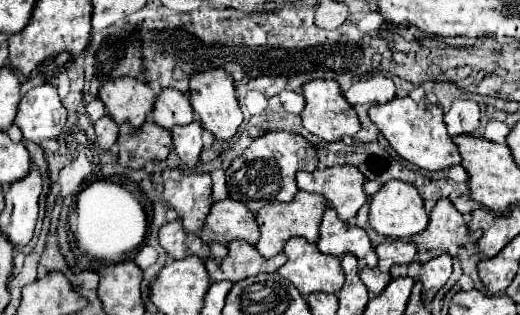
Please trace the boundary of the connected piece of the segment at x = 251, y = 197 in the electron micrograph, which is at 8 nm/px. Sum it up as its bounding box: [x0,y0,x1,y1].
[226,132,318,212]

